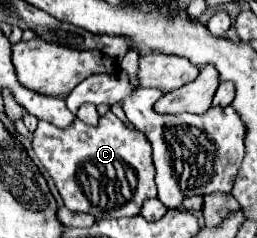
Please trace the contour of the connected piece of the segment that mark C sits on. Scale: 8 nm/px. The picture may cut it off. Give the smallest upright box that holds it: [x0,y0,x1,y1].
[33,112,157,218]

